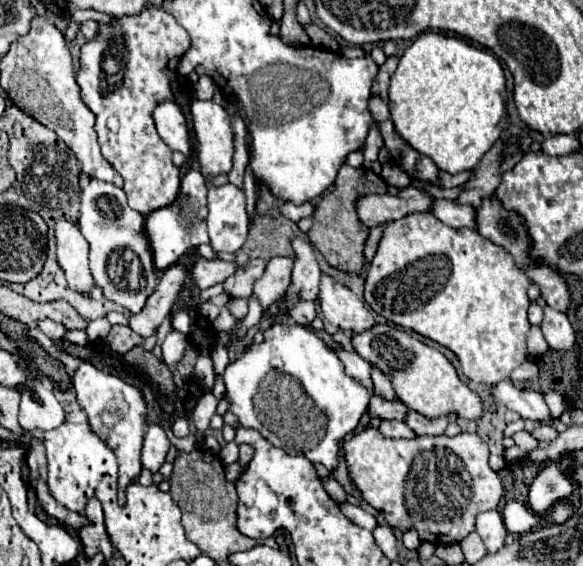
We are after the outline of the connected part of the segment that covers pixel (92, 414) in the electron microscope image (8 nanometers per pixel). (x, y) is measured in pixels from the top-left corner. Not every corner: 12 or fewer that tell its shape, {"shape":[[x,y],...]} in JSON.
{"shape":[[81,362],[73,376],[91,430],[119,460],[119,504],[141,472],[139,388]]}

